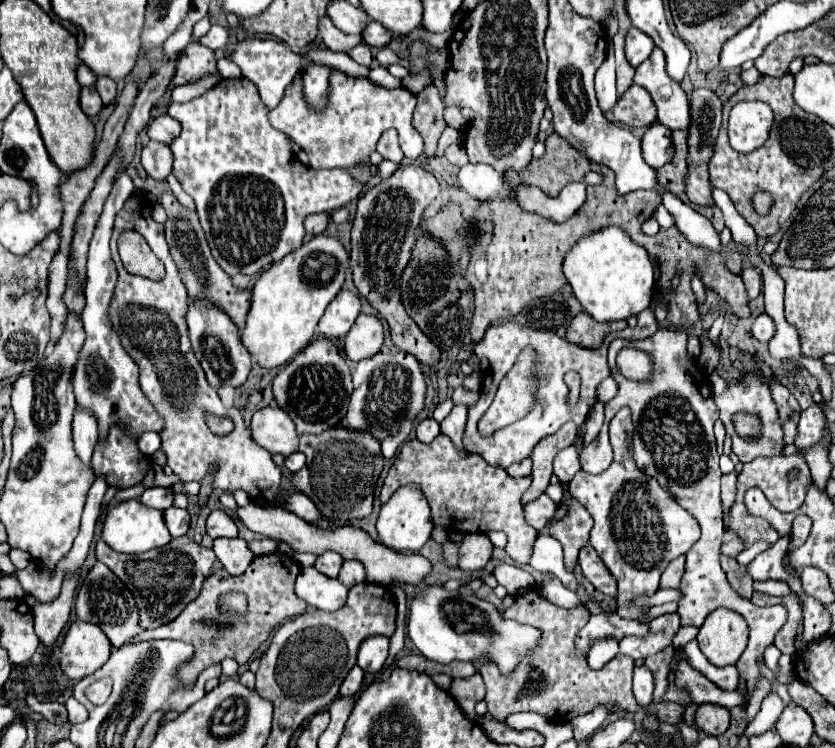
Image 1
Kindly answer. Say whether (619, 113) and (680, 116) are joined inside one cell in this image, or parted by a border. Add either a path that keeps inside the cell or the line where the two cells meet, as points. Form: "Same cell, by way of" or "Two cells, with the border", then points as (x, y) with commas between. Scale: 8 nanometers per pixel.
Two cells, with the border (633, 83), (638, 84), (638, 86), (642, 86), (642, 88), (645, 88), (650, 93), (651, 99), (654, 101), (655, 109), (657, 111), (657, 121)

